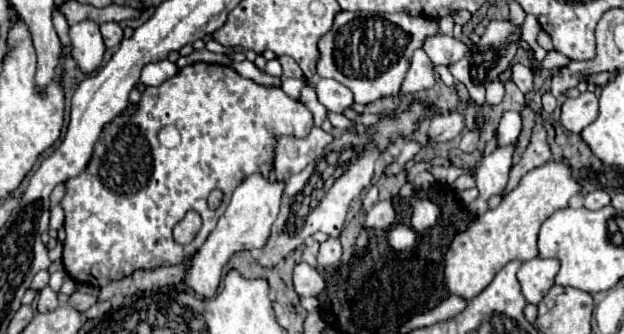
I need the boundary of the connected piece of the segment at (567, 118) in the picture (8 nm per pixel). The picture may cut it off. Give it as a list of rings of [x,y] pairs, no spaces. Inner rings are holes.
[[[585,91],[577,99],[567,99],[561,107],[561,123],[565,129],[573,133],[581,133],[589,123],[597,119],[599,113],[599,101],[595,93]]]

